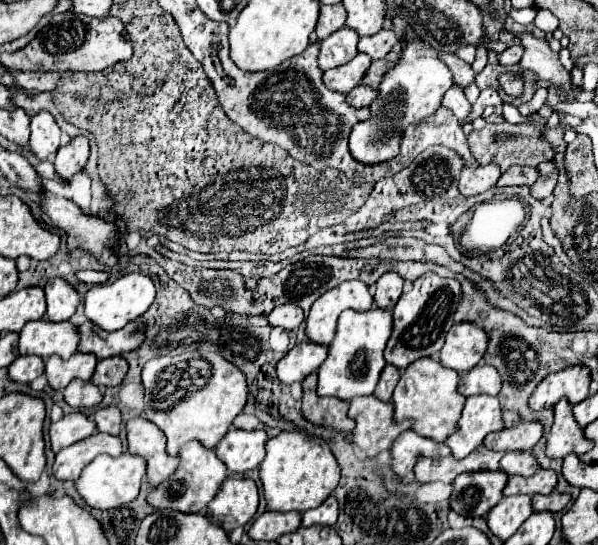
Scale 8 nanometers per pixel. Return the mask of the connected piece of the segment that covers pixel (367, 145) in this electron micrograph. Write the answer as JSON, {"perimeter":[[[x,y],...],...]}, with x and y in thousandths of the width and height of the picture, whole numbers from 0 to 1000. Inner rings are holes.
{"perimeter":[[[679,57],[672,68],[676,94],[666,116],[645,130],[632,160],[632,178],[619,189],[619,215],[602,222],[585,240],[585,284],[602,299],[642,299],[659,292],[669,281],[672,244],[686,229],[706,229],[719,211],[729,207],[742,171],[756,160],[756,138],[746,116],[732,108],[726,90],[709,90],[706,72]]]}

